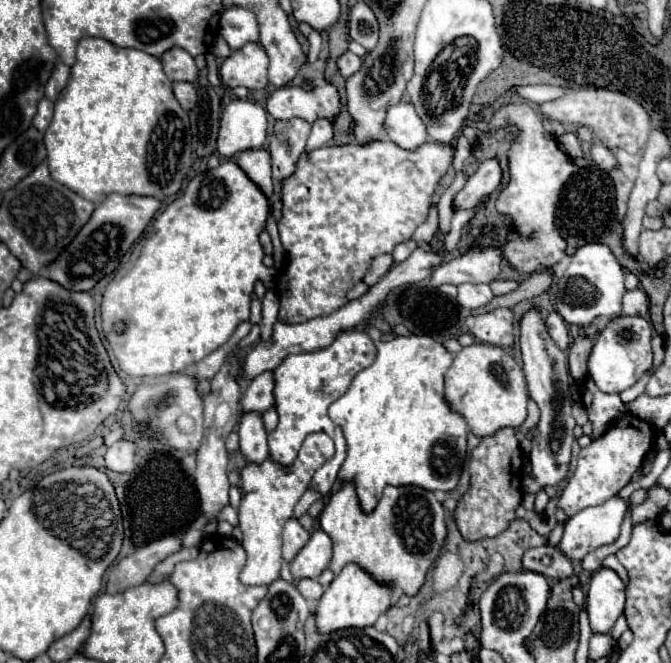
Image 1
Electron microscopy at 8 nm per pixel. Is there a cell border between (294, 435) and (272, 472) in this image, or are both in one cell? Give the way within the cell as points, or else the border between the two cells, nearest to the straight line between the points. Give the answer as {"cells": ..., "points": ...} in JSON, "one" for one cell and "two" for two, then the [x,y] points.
{"cells":"two","points":[[268,458],[283,468],[288,468],[294,464],[304,439],[310,433],[326,433],[334,441]]}

